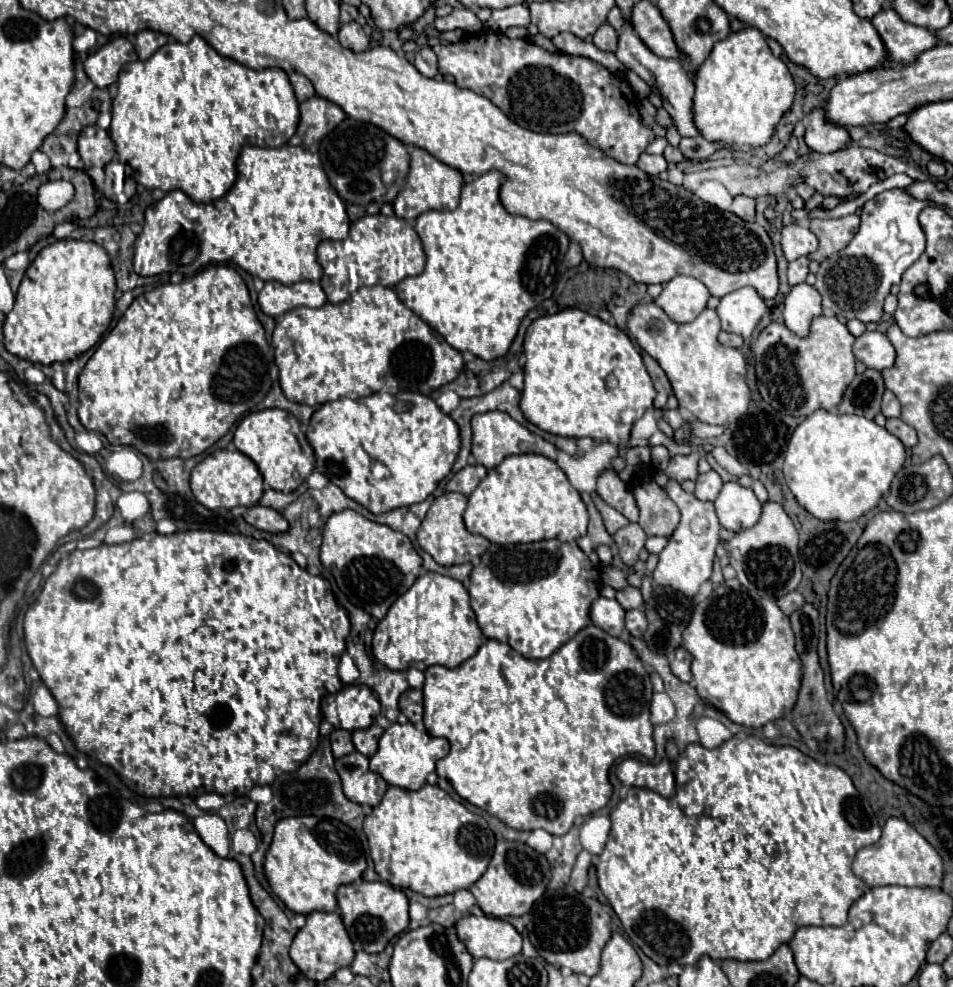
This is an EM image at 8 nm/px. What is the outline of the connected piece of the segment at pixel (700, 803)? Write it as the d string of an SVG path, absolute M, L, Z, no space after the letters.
M756 736L744 740L730 738L718 748L704 748L702 744L690 744L676 760L676 794L664 798L648 788L630 788L626 798L610 812L612 828L610 838L604 846L604 852L598 856L596 876L602 894L612 904L618 914L626 934L632 944L636 944L648 958L656 964L666 966L676 962L680 966L694 964L700 956L710 956L712 960L766 960L780 944L790 942L794 932L800 926L842 926L846 924L848 908L868 890L866 884L854 876L852 858L864 846L876 844L880 840L878 820L866 802L866 798L854 788L850 776L832 764L820 764L810 756L804 756L798 748L792 746L774 746L766 744Z

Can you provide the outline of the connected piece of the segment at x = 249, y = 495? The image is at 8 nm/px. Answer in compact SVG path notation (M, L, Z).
M216 450L214 454L208 454L194 470L190 478L190 488L194 492L194 498L214 510L214 508L234 508L234 506L254 506L262 492L264 492L264 480L258 472L256 464L238 450Z

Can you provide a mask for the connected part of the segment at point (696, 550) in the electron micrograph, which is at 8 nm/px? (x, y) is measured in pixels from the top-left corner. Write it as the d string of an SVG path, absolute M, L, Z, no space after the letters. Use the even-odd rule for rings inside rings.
M668 480L664 490L672 498L672 502L678 506L682 518L676 530L670 534L666 548L660 552L660 562L654 570L654 580L662 586L672 586L674 590L680 590L686 596L696 596L700 584L706 582L712 574L714 552L720 542L722 526L712 502L702 502L694 494L684 492L676 480Z

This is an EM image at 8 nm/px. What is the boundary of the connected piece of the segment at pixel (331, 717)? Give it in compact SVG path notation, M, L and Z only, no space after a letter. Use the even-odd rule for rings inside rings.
M328 694L324 700L322 700L322 714L324 718L336 728L338 726L338 716L336 716L336 706L334 706L334 694Z

